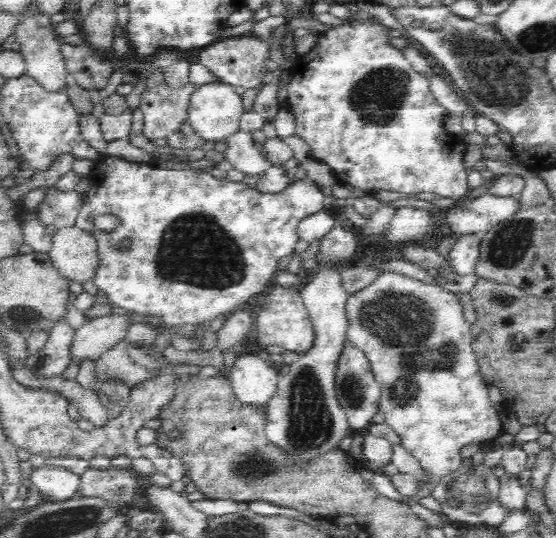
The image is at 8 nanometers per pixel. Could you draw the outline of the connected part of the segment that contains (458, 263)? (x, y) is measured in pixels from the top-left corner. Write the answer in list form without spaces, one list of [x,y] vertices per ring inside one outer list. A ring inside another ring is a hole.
[[[464,234],[458,237],[448,254],[452,272],[459,275],[470,275],[475,272],[480,259],[482,239],[481,234]]]

